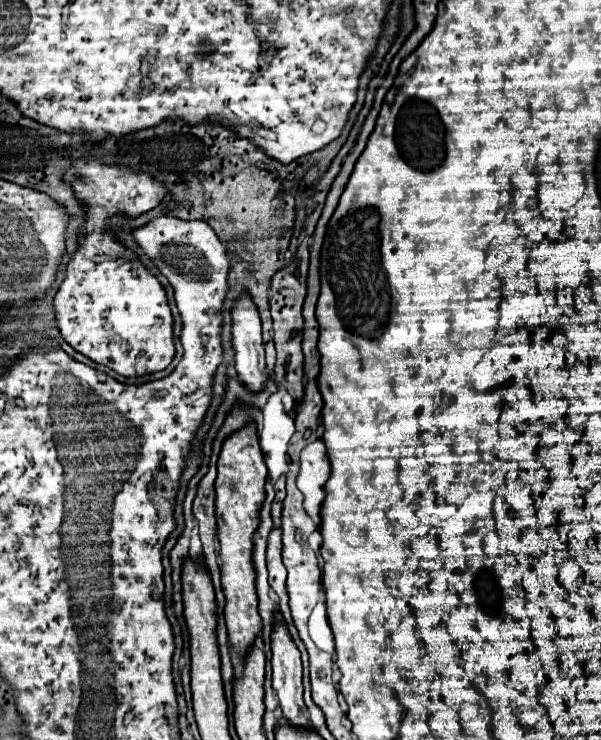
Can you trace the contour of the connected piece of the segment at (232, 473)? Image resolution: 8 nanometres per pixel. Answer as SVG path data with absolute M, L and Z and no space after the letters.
M248 422L238 432L232 432L220 450L218 456L218 476L214 482L216 490L216 520L218 520L218 540L220 540L220 572L222 572L222 592L226 596L224 618L228 626L230 644L240 656L256 642L256 636L262 630L258 616L258 598L256 598L256 572L252 566L252 534L256 532L258 512L264 500L264 482L268 468L264 464L264 454L260 452L256 424Z

